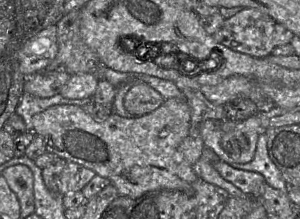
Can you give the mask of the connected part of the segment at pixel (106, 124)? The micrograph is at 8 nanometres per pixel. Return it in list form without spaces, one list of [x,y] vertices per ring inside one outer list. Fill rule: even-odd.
[[[165,99],[156,110],[138,117],[122,117],[111,113],[104,119],[97,119],[77,105],[53,105],[32,116],[29,131],[44,140],[45,151],[91,169],[115,186],[118,194],[137,199],[155,190],[185,191],[198,180],[193,166],[178,152],[178,147],[189,133],[191,109],[186,99]]]

